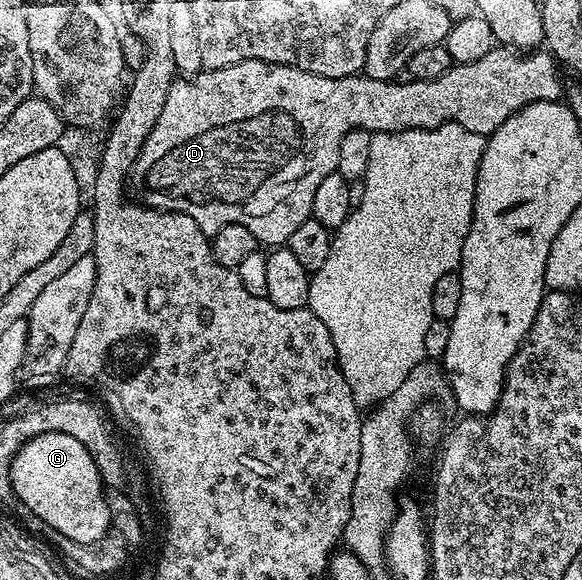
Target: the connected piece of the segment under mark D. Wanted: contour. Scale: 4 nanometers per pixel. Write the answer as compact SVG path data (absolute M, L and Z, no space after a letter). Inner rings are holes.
M494 48L476 63L452 64L437 80L373 80L362 73L350 74L344 78L330 78L329 76L317 76L313 72L305 72L301 68L282 66L272 62L261 60L245 60L232 66L222 66L216 70L204 69L202 72L188 77L186 80L176 80L169 88L169 100L165 100L165 108L161 108L161 116L157 116L157 124L153 124L153 132L145 140L145 144L137 151L135 164L131 167L130 181L135 182L139 194L144 203L152 208L160 210L173 210L176 214L190 216L201 232L213 235L221 232L225 224L241 224L253 232L253 236L264 247L279 248L293 236L293 231L305 224L307 218L312 217L313 196L325 176L336 173L339 168L339 153L341 152L341 140L350 130L370 130L381 134L393 134L397 130L435 130L438 126L444 126L446 122L461 124L461 128L469 128L469 132L477 132L484 136L490 136L509 116L521 112L529 104L538 102L560 101L564 93L563 82L559 79L561 67L550 53L547 52L520 52L510 48Z

